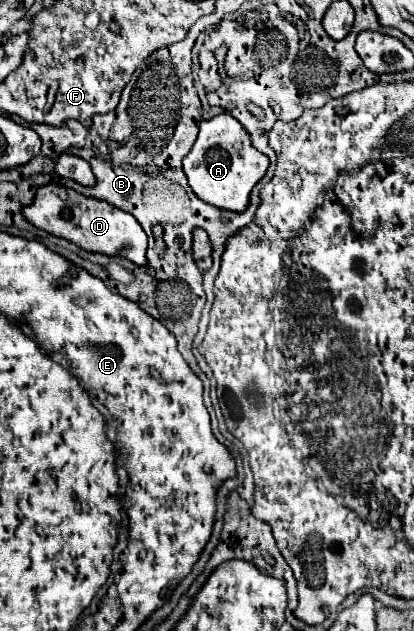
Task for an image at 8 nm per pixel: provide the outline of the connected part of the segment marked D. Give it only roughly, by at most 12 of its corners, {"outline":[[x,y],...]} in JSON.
{"outline":[[50,183],[22,215],[88,253],[146,265],[126,211]]}

